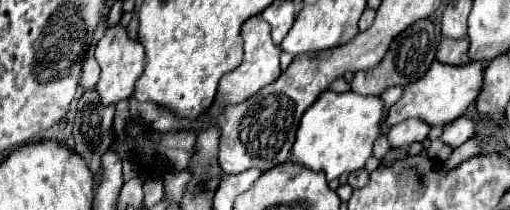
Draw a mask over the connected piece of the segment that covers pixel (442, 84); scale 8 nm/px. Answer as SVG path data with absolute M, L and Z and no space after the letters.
M434 61L430 65L428 73L420 81L404 87L402 97L388 111L386 125L392 127L410 117L422 119L430 127L438 127L438 125L442 127L442 125L452 123L454 119L464 115L468 105L474 103L474 99L478 97L478 91L482 87L482 73L484 73L484 65L480 65L480 61L472 61L472 63L460 65L460 67Z

